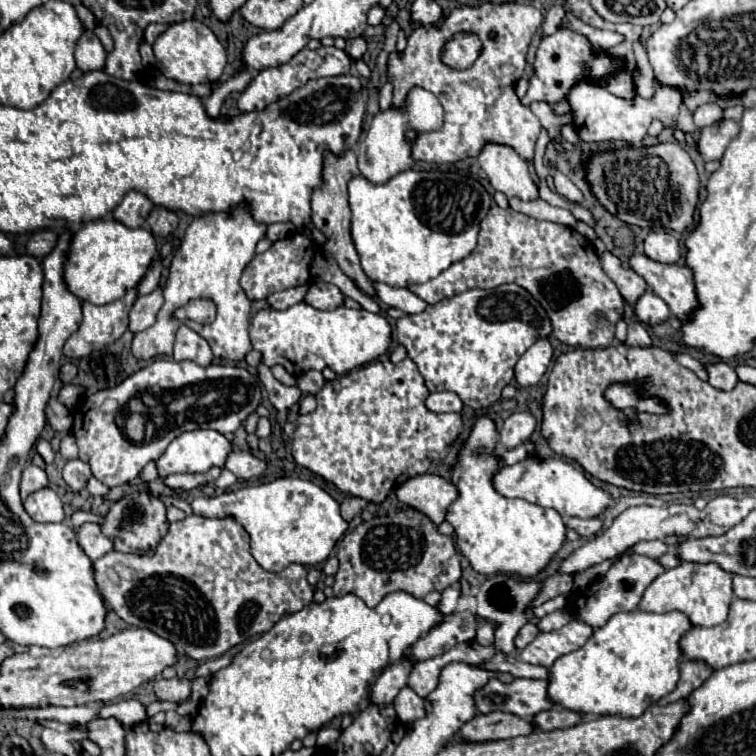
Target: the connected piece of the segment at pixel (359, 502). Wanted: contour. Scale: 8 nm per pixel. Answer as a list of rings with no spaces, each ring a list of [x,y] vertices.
[[[347,497],[347,499],[341,503],[341,515],[343,515],[347,521],[351,521],[365,505],[367,505],[367,501],[361,499],[361,497]]]

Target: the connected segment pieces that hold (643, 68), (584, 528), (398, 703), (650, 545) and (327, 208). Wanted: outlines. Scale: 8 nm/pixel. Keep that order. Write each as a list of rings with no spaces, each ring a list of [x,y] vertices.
[[[641,41],[633,43],[633,51],[637,57],[637,69],[639,69],[639,73],[633,77],[635,91],[637,91],[637,95],[651,97],[653,95],[653,69],[647,61],[647,53],[645,53],[645,47],[641,45]]]
[[[565,517],[563,519],[567,525],[565,527],[569,527],[569,529],[575,529],[581,537],[585,537],[585,539],[589,539],[589,537],[593,537],[595,533],[597,533],[597,519],[579,519],[579,517]]]
[[[403,687],[403,689],[399,691],[399,695],[395,697],[393,705],[395,705],[397,717],[399,717],[403,723],[407,723],[407,725],[425,715],[423,699],[421,699],[413,689],[409,689],[409,687]]]
[[[645,541],[645,543],[637,543],[635,547],[631,547],[627,553],[623,553],[623,555],[633,555],[633,553],[637,553],[637,555],[645,555],[645,557],[661,557],[663,553],[667,553],[667,545],[663,543],[663,541]]]
[[[347,149],[341,155],[335,155],[331,151],[323,153],[323,173],[321,173],[321,187],[317,187],[311,195],[311,209],[313,209],[313,223],[315,227],[319,227],[325,237],[325,249],[333,255],[333,259],[339,263],[341,271],[351,277],[357,287],[369,295],[375,295],[371,281],[367,279],[367,275],[363,275],[361,263],[359,263],[359,255],[355,251],[353,239],[351,239],[351,229],[349,229],[349,221],[351,221],[351,211],[349,211],[349,201],[347,201],[347,183],[351,177],[359,175],[359,167],[357,167],[357,155],[353,149]]]

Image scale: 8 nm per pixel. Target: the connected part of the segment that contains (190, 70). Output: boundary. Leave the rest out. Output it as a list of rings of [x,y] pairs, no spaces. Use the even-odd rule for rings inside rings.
[[[197,19],[173,23],[165,33],[159,35],[159,39],[153,43],[155,51],[155,67],[169,79],[179,81],[183,85],[197,85],[197,83],[215,83],[225,65],[227,65],[227,53],[225,47],[219,43],[219,39],[213,35],[213,31],[203,25]]]

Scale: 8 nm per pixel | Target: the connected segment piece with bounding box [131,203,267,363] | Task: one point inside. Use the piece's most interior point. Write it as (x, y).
(216, 248)

